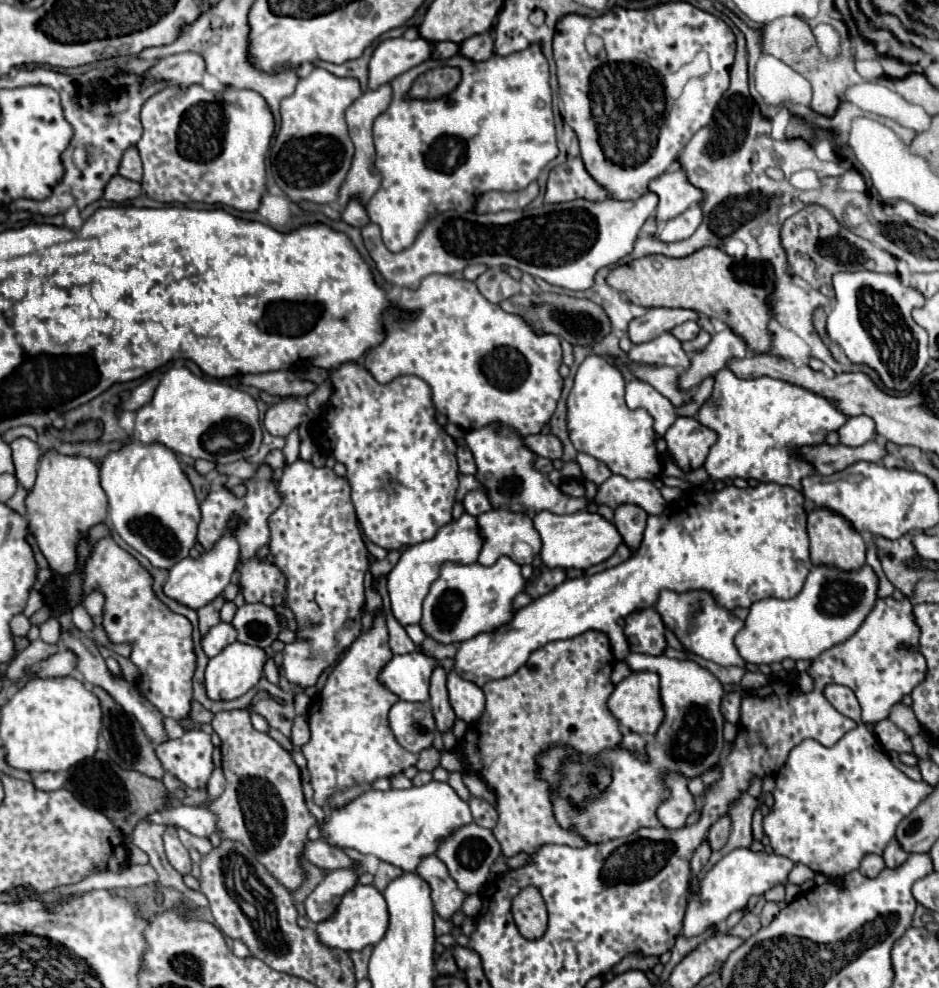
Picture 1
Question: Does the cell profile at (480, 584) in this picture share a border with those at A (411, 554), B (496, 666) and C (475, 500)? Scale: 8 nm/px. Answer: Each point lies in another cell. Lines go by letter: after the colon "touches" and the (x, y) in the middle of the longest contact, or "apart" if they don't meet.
A: touches (437, 579)
B: touches (488, 632)
C: apart

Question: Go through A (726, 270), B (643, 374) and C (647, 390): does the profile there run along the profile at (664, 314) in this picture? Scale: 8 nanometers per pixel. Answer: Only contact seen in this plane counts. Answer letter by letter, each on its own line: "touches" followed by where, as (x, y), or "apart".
A: touches (676, 308)
B: apart
C: apart

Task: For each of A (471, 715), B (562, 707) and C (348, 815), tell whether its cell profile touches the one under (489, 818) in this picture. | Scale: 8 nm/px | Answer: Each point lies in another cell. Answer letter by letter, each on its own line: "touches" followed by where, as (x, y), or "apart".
A: apart
B: touches (497, 817)
C: touches (470, 811)

